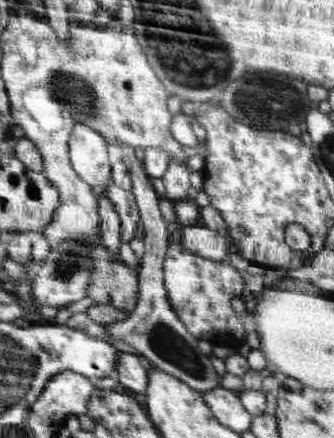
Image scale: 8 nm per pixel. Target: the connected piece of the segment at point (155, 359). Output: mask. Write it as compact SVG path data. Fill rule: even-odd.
M123 143L121 145L121 156L122 161L126 164L126 167L129 169L130 175L132 176L132 189L131 193L133 194L136 209L138 210L138 216L140 217L141 222L145 227L145 234L143 237L145 252L143 258L141 259L142 263L139 271L139 305L127 318L123 321L104 325L104 330L106 335L110 339L120 340L124 343L137 349L144 357L150 360L150 363L166 373L170 373L172 377L180 379L196 391L208 392L213 389L221 388L220 377L218 377L219 370L215 370L211 363L211 355L204 354L199 345L199 339L194 338L192 333L184 327L182 321L172 312L170 307L170 302L167 299L167 291L164 285L163 280L163 261L165 260L165 255L168 247L168 224L164 221L161 211L159 210L159 201L161 200L158 197L156 191L151 184L151 176L149 176L145 169L143 168L143 162L136 158L134 154L135 148L130 147Z

